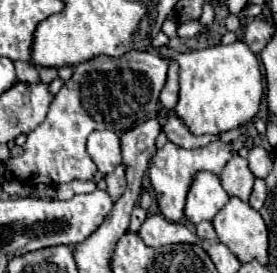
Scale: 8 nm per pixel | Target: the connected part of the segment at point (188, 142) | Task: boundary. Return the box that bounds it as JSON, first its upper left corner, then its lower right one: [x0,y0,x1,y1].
[162,116,218,148]

